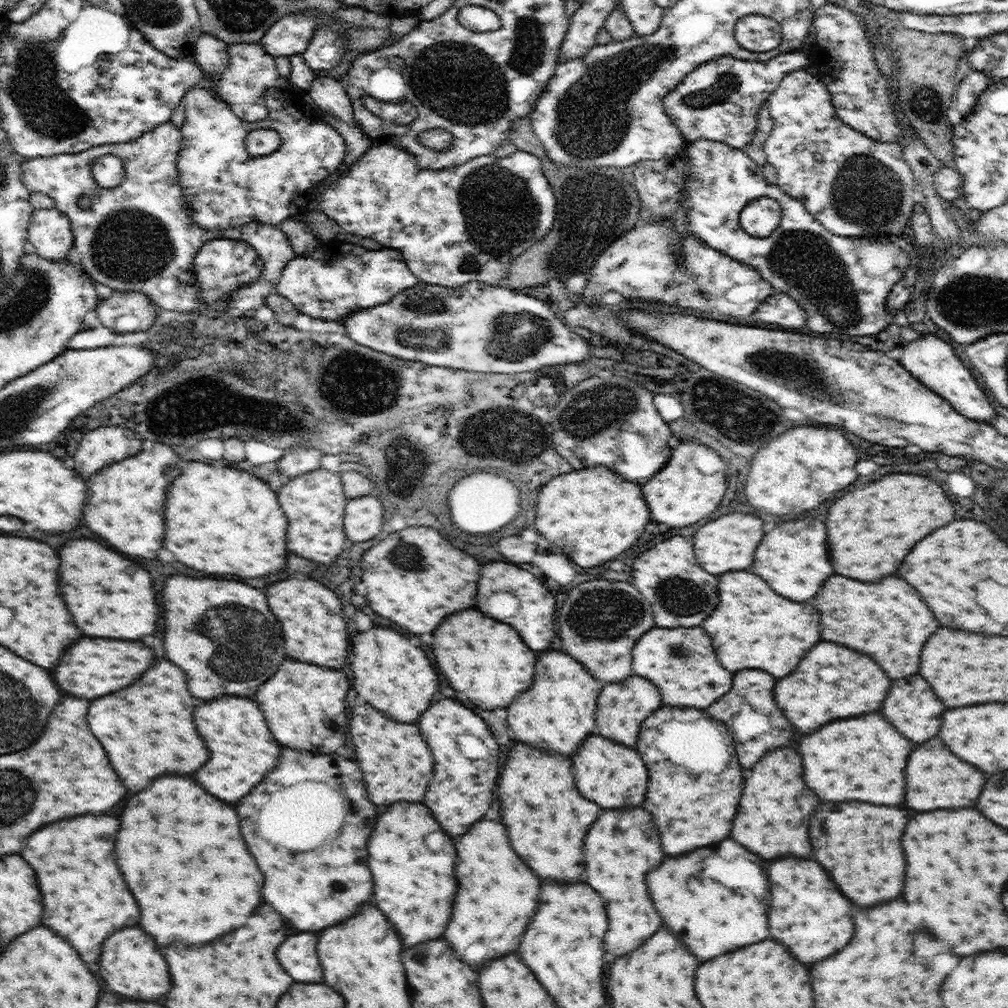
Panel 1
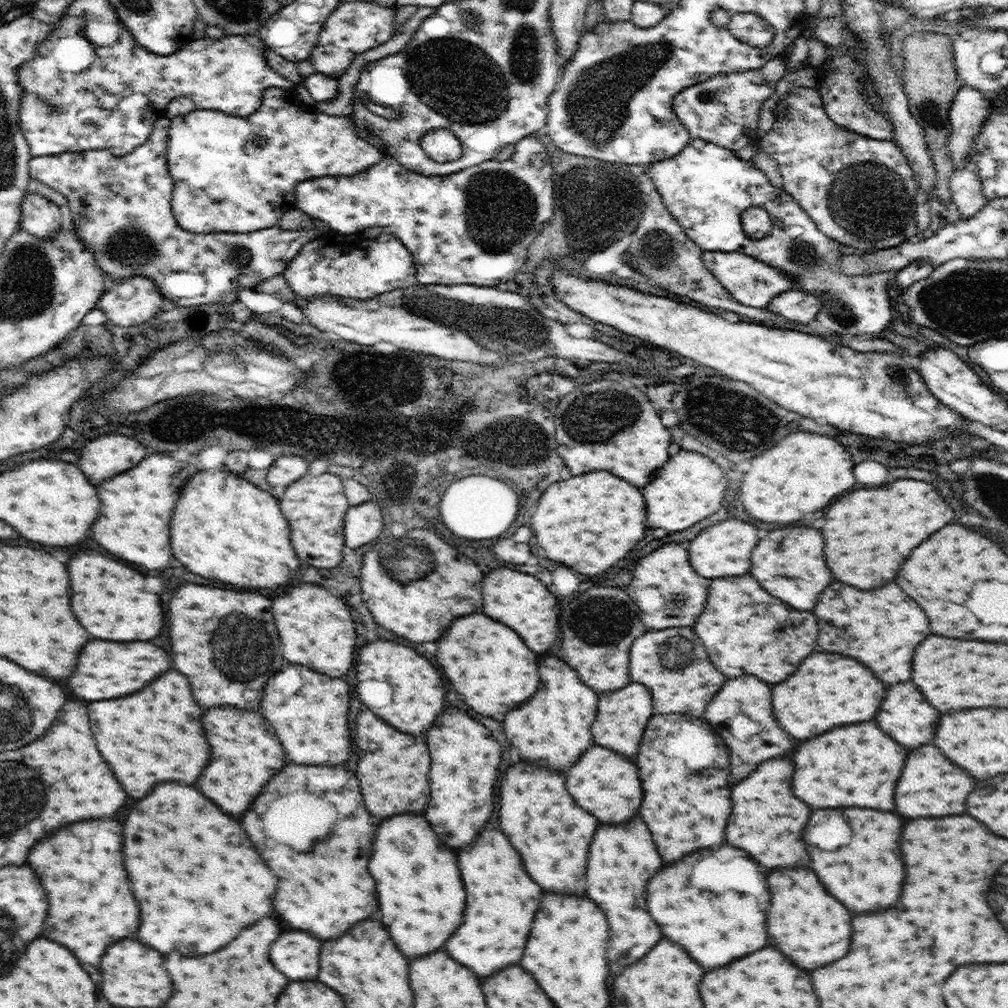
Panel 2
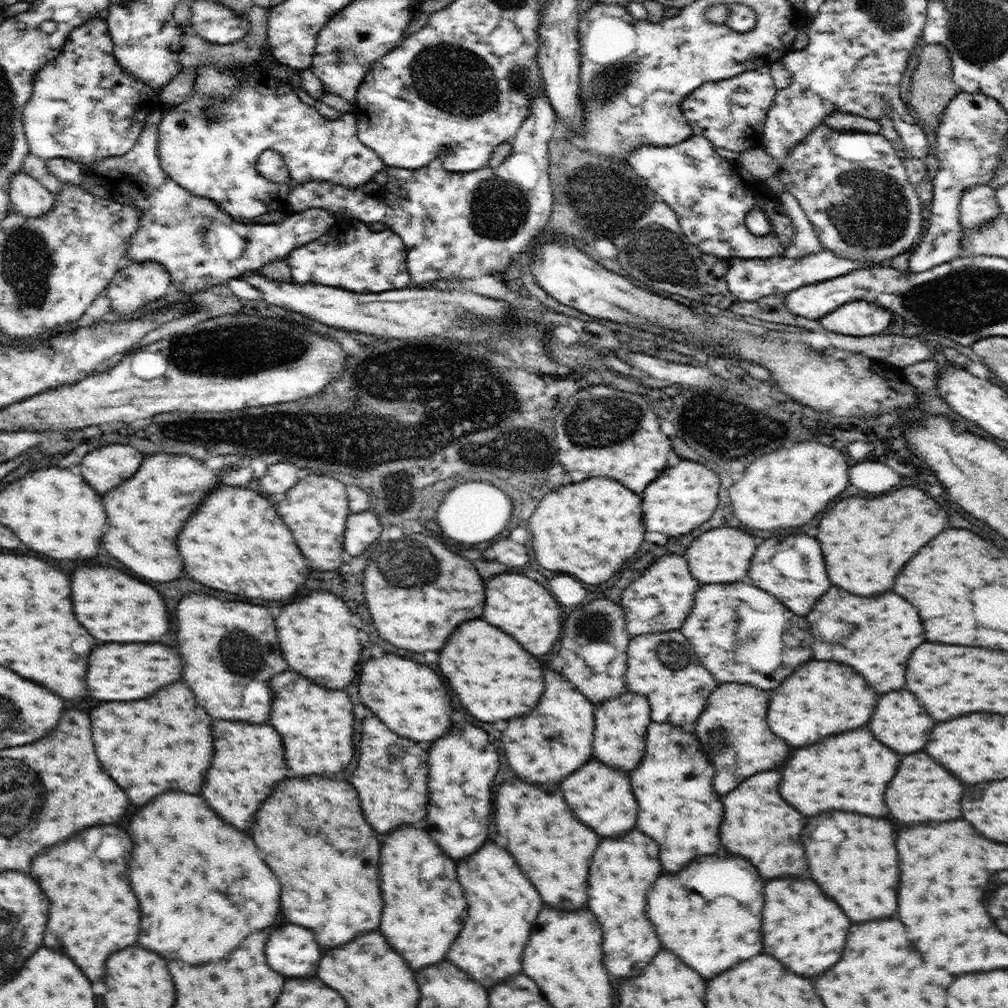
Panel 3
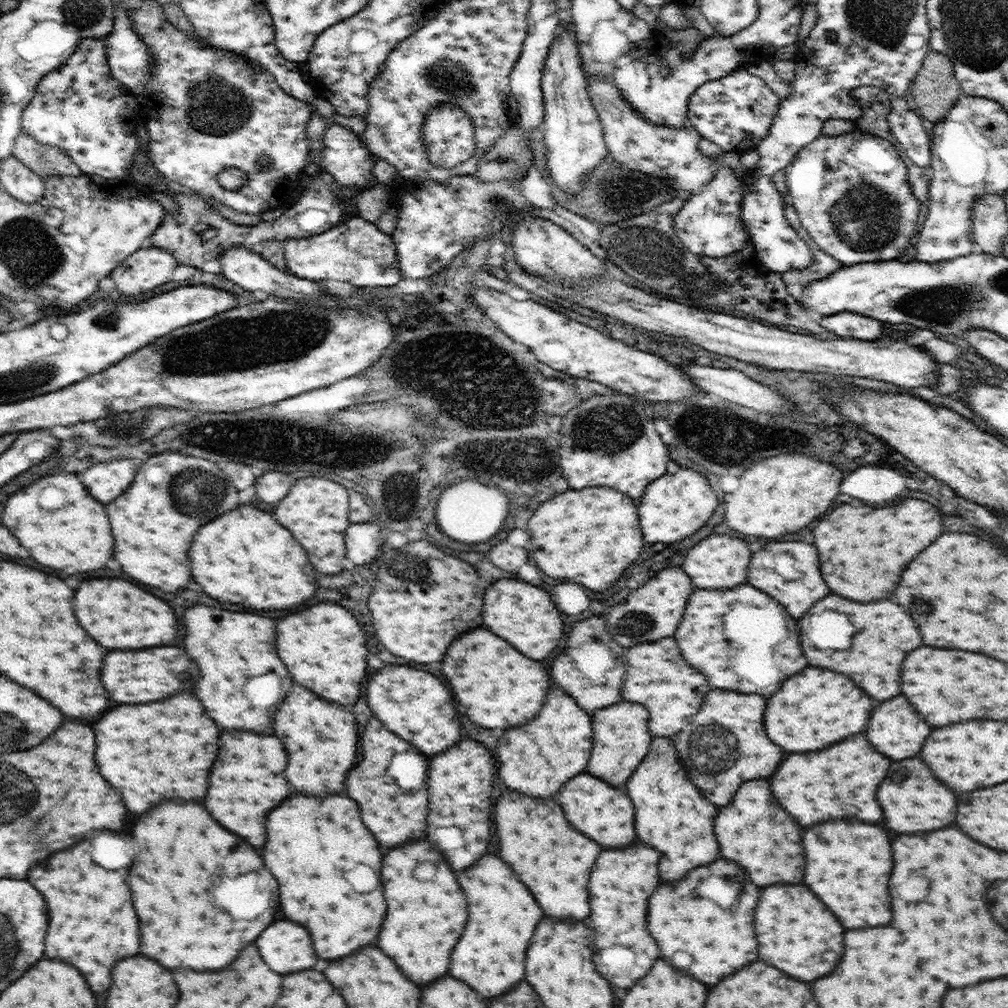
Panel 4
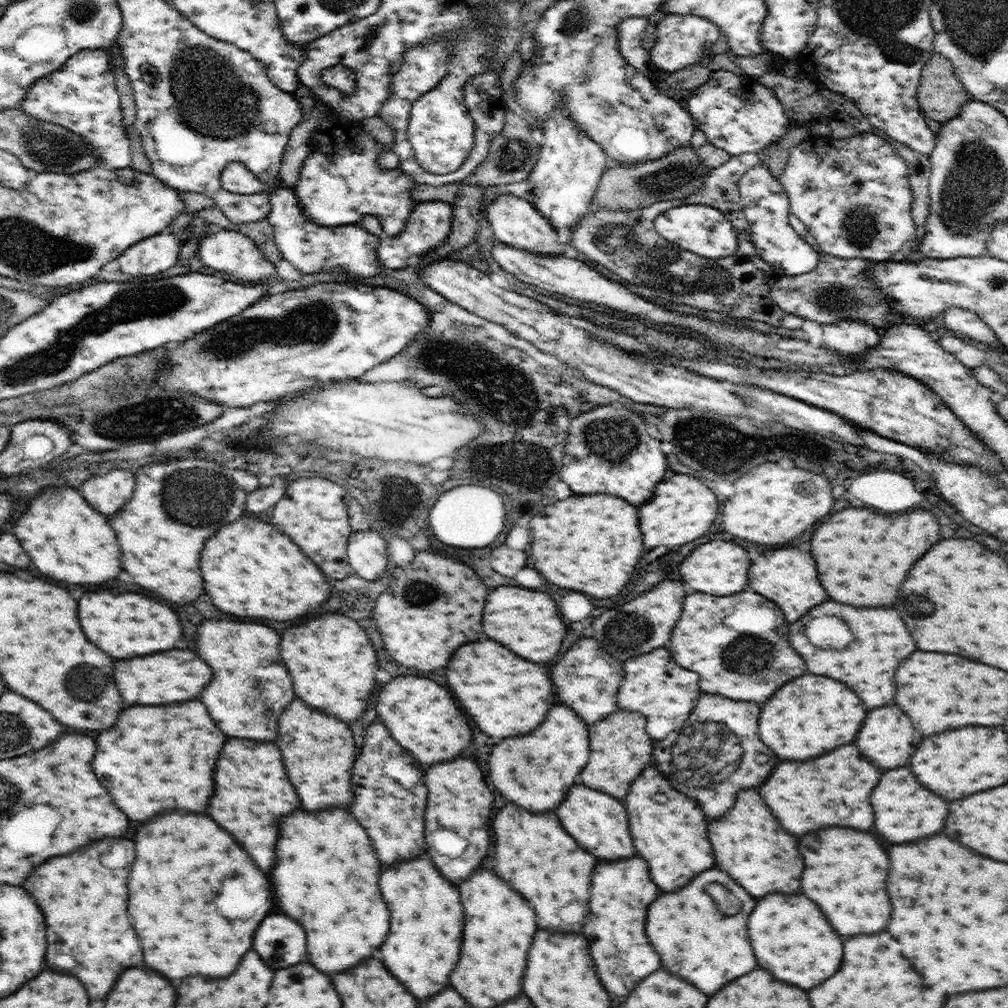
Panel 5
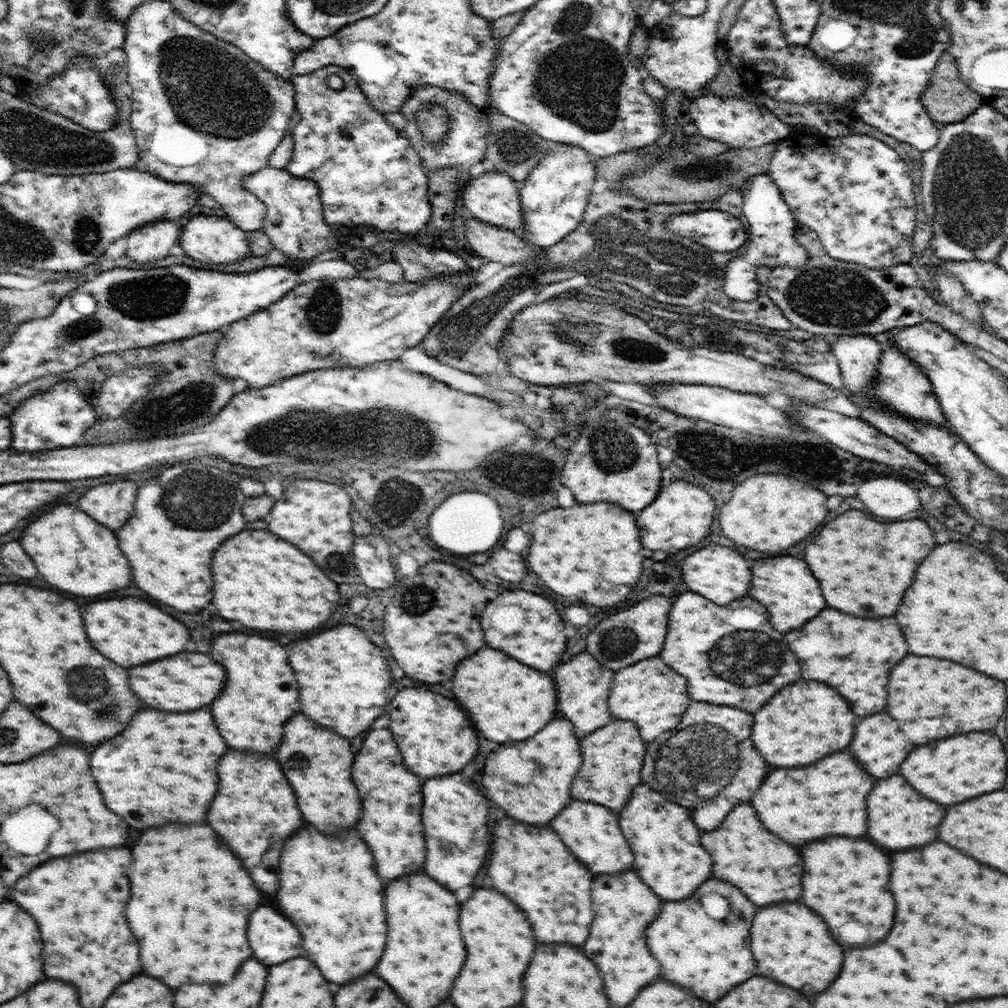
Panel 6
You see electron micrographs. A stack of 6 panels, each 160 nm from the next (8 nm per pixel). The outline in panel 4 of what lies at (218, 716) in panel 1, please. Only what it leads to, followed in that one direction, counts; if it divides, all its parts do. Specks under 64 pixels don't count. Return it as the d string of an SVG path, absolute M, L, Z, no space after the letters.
M224 730L220 734L220 750L210 772L210 786L204 800L208 812L224 828L246 838L248 844L260 850L266 842L264 822L268 812L290 796L284 776L286 762L288 754L276 736L258 736L248 730Z

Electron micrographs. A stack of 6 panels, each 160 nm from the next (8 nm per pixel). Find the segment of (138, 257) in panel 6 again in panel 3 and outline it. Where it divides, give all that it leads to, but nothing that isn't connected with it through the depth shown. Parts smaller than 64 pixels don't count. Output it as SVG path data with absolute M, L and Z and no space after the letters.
M125 256L104 293L118 314L130 314L162 298L170 286L170 273L158 261L134 262Z

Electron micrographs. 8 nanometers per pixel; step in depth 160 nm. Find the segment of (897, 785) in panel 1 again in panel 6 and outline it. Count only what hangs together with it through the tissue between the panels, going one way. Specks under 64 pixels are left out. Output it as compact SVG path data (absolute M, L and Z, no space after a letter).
M834 752L818 760L818 766L808 764L804 768L778 768L770 772L766 782L754 794L752 806L770 832L792 846L802 846L806 842L840 832L840 826L850 836L864 836L868 828L866 796L872 788L874 778L868 772L862 772L854 756Z

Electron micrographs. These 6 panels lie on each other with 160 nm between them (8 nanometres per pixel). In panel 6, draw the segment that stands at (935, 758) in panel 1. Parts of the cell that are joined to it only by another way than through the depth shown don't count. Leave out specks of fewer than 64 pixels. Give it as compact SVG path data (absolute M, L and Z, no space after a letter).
M890 776L878 780L868 796L868 834L878 846L886 846L890 850L926 846L928 840L934 842L938 838L938 828L944 814L944 806L926 800L902 776Z

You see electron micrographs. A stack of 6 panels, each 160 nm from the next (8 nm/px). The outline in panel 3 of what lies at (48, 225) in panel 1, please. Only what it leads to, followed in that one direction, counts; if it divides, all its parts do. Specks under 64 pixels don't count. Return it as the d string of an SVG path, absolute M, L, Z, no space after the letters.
M23 170L11 178L9 185L10 208L26 218L40 218L54 206L55 195Z

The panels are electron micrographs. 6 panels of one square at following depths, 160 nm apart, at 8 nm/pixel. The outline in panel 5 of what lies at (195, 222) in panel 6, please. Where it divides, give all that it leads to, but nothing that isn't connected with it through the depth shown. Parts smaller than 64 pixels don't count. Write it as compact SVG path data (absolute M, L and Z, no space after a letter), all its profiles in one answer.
M222 227L212 228L209 235L199 239L197 256L201 262L218 270L220 274L233 275L238 280L248 280L251 283L272 283L277 281L274 263L267 260L263 252L253 240L236 230L226 230Z

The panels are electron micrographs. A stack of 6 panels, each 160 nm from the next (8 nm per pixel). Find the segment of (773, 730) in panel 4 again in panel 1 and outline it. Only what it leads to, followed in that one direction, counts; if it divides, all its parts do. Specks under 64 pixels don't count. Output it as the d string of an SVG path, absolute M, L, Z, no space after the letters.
M818 642L814 648L810 648L790 676L776 682L774 694L780 710L788 720L792 720L794 728L798 732L810 734L830 720L874 712L888 696L890 684L892 680L888 680L882 668L868 656L862 656L862 652L854 652L840 644Z

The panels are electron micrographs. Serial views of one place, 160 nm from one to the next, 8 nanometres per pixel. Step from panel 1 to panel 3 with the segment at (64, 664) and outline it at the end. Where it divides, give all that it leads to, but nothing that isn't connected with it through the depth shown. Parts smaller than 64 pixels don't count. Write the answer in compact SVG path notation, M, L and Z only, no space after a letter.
M102 644L94 648L88 664L88 692L98 700L140 700L182 678L178 648L164 644Z

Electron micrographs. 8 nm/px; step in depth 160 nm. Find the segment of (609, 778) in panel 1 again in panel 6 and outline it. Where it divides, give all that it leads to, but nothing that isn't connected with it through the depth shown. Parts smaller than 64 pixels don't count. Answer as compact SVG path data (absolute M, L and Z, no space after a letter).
M572 800L554 820L552 828L562 838L562 842L576 854L580 862L584 862L594 874L616 874L632 868L634 856L632 850L620 832L618 826L618 813L610 812L608 808L602 808L600 804L590 804L582 800Z

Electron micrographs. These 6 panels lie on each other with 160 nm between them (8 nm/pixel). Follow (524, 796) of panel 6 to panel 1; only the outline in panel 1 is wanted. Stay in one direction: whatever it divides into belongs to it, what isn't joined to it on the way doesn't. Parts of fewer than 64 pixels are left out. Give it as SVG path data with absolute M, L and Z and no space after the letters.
M564 652L540 654L530 692L524 692L506 708L506 722L514 730L514 740L558 754L574 754L596 726L596 702L602 686L602 681L594 680L572 656Z

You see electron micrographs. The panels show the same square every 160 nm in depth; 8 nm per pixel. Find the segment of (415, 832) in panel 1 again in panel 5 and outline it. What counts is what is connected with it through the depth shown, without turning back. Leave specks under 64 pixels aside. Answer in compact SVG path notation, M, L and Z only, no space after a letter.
M424 854L408 862L388 866L380 876L380 890L382 890L384 902L390 908L390 932L380 946L382 962L414 996L418 996L420 1000L426 1000L426 996L438 994L448 986L450 974L460 958L464 910L462 910L458 888L448 880L444 880L440 872L434 868L432 860Z

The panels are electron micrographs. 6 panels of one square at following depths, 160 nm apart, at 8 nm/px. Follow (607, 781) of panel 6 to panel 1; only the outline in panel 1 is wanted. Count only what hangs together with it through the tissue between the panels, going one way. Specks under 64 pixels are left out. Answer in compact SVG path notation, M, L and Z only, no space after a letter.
M630 676L620 684L605 684L600 694L600 710L596 712L598 734L604 738L612 738L614 742L634 746L646 716L650 716L654 710L662 706L660 692L658 688L654 688L654 684L650 684L646 678L640 678L640 676Z

